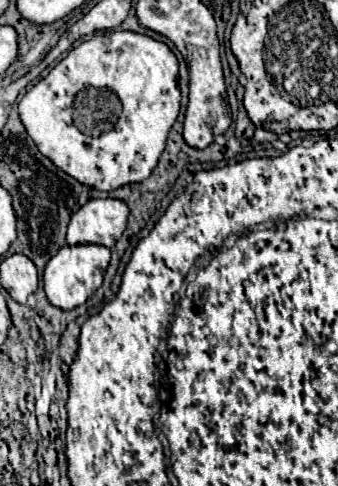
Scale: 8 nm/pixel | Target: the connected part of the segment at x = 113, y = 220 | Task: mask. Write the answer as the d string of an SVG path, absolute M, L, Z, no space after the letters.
M104 198L88 200L70 220L68 244L100 244L112 248L124 234L128 222L128 206L122 200Z

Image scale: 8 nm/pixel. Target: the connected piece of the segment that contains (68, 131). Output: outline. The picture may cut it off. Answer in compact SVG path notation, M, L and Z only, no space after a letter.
M116 30L116 32L106 32L106 34L96 34L92 40L82 42L80 46L72 48L68 52L68 56L56 64L50 74L46 78L42 78L36 86L32 86L26 96L20 100L18 110L20 110L20 120L28 132L28 136L32 136L36 148L48 158L52 160L52 164L56 164L56 168L60 168L64 174L72 176L74 180L80 180L80 184L96 188L96 190L116 190L122 188L126 184L136 184L136 182L144 182L156 168L160 154L166 148L166 140L168 140L168 132L172 128L172 124L178 118L180 112L181 92L178 87L178 60L176 56L170 52L170 48L164 42L156 42L150 36L142 36L142 34L134 34L134 32L124 32L124 30Z

